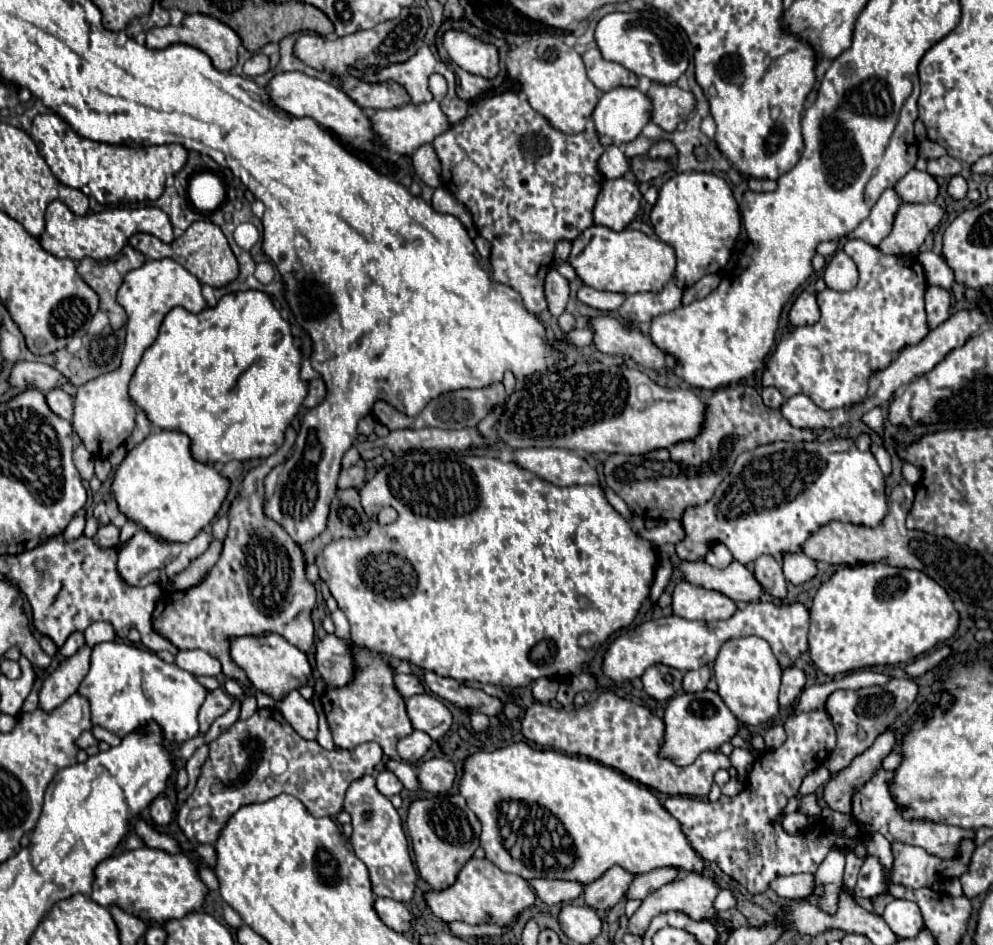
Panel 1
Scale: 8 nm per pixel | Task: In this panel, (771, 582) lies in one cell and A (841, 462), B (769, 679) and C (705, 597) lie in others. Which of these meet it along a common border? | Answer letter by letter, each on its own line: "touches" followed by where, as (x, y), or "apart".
A: touches (769, 555)
B: apart
C: apart

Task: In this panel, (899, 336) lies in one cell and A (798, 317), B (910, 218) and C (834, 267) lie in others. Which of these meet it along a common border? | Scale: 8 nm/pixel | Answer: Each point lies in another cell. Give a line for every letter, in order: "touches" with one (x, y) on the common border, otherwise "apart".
A: touches (819, 316)
B: touches (885, 253)
C: touches (857, 271)

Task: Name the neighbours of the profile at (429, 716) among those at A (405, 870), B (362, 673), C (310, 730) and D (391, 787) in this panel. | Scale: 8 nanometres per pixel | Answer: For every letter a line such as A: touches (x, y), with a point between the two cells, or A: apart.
A: apart
B: touches (407, 716)
C: apart
D: apart

